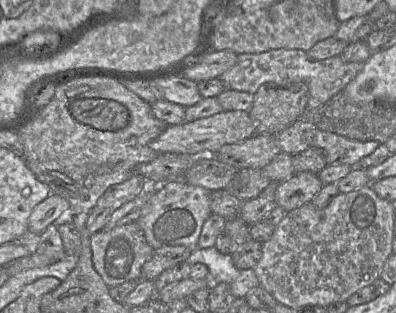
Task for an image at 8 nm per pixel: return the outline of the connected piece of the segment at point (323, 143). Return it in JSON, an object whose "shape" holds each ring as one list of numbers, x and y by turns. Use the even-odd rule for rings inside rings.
{"shape":[[317,129,312,146,323,149,327,165,349,165,355,167,379,147,379,142,360,142,335,133]]}

